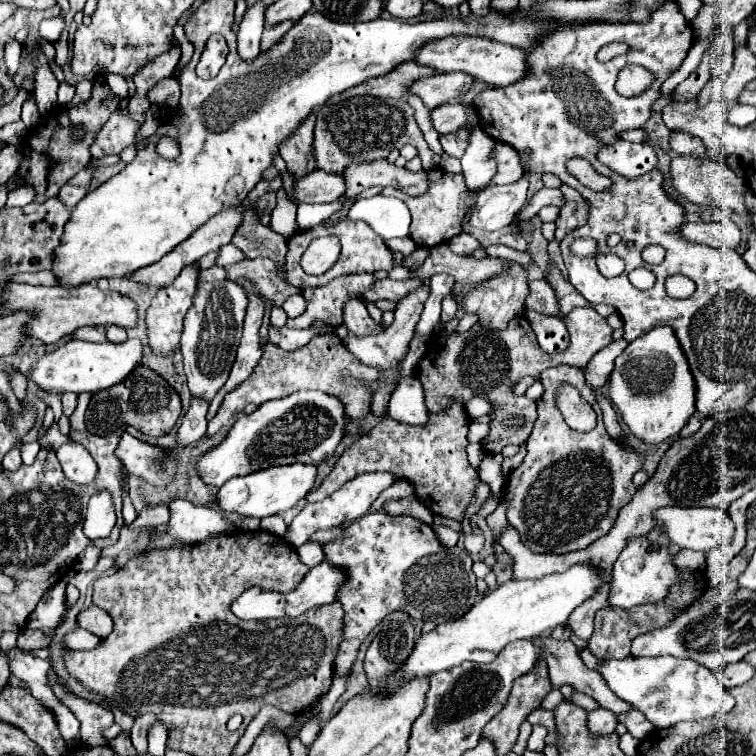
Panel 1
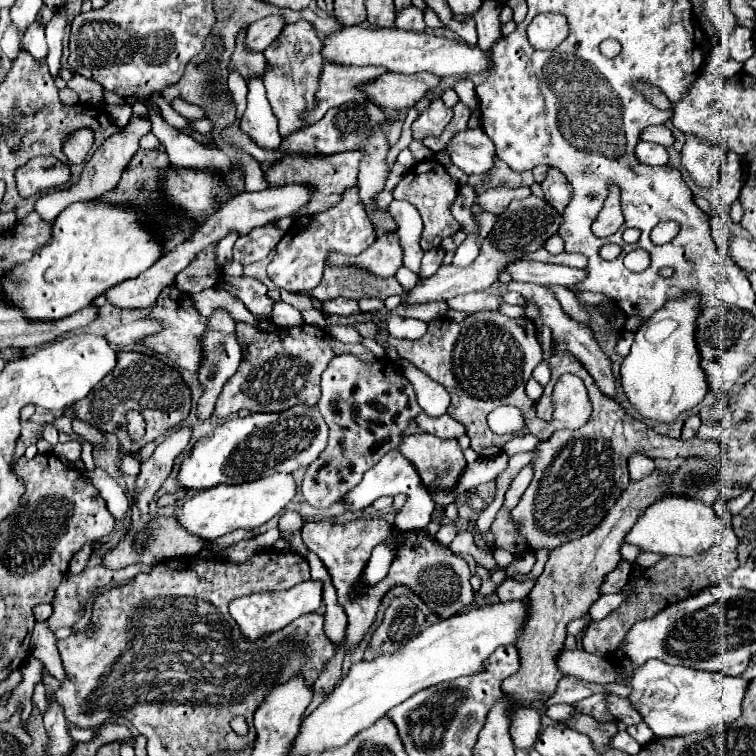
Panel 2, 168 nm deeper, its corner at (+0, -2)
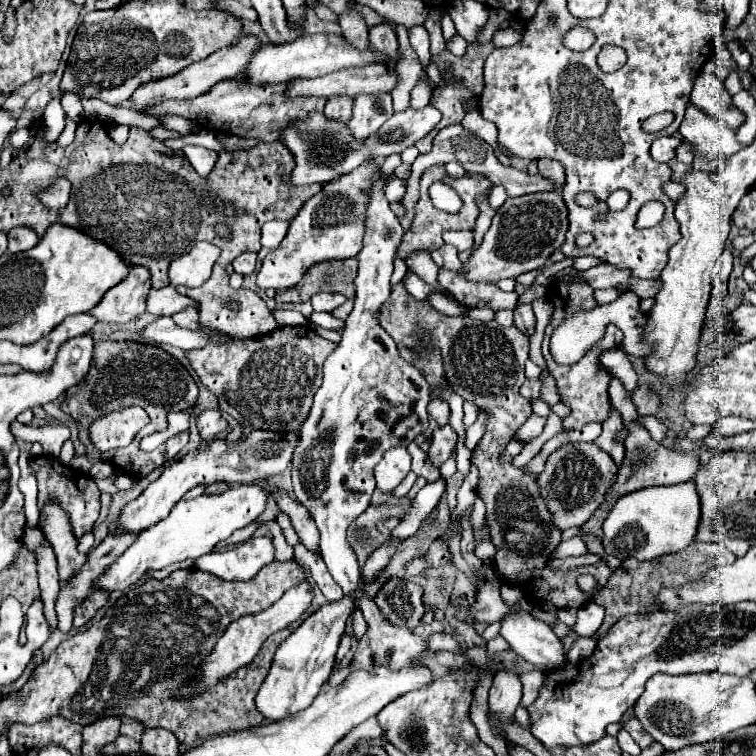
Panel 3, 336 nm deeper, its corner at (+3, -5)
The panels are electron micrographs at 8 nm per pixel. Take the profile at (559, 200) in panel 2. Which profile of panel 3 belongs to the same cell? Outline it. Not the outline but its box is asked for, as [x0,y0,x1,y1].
[537,159,565,185]

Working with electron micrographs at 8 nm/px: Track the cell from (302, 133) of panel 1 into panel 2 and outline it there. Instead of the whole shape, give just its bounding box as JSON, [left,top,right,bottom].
[264,20,322,138]

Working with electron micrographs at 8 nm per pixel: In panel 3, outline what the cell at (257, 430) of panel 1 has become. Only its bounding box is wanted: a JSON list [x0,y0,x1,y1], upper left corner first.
[109,429,297,535]

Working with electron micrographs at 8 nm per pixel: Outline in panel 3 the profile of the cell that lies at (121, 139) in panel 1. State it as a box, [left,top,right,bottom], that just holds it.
[165,129,225,153]

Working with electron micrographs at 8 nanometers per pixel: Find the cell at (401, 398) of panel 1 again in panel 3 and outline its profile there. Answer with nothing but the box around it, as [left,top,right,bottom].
[429,425,457,467]

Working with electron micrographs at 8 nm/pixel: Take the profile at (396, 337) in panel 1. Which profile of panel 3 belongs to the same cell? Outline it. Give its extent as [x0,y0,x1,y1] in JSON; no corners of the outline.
[463,193,569,283]

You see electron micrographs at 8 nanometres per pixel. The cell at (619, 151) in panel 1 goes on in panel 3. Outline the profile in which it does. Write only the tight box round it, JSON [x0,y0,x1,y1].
[651,137,681,163]

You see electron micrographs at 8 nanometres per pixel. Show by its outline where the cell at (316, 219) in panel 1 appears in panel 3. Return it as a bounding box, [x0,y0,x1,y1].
[385,179,407,201]

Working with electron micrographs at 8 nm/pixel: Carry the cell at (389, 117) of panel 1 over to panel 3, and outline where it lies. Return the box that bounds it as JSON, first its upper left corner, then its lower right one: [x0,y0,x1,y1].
[325,95,353,123]

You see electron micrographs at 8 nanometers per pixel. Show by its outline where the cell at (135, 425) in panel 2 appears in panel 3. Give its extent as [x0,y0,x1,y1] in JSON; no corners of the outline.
[89,407,149,451]

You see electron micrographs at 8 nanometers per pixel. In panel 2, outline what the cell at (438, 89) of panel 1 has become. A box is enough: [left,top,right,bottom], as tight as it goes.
[364,72,440,110]

